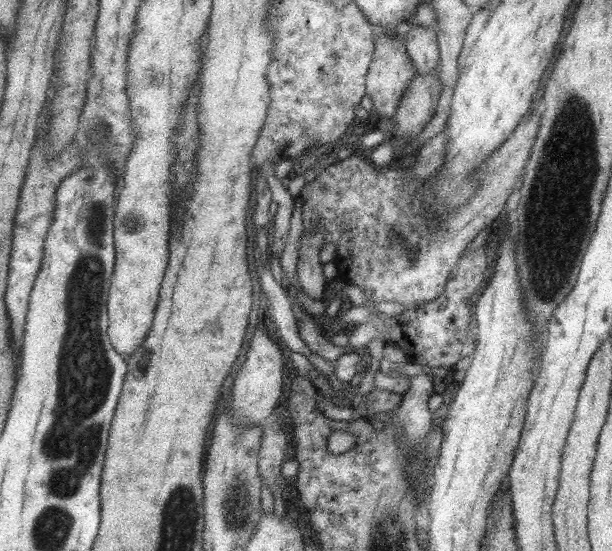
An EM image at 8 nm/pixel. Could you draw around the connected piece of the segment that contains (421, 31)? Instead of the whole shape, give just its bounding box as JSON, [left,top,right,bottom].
[406,24,440,74]

